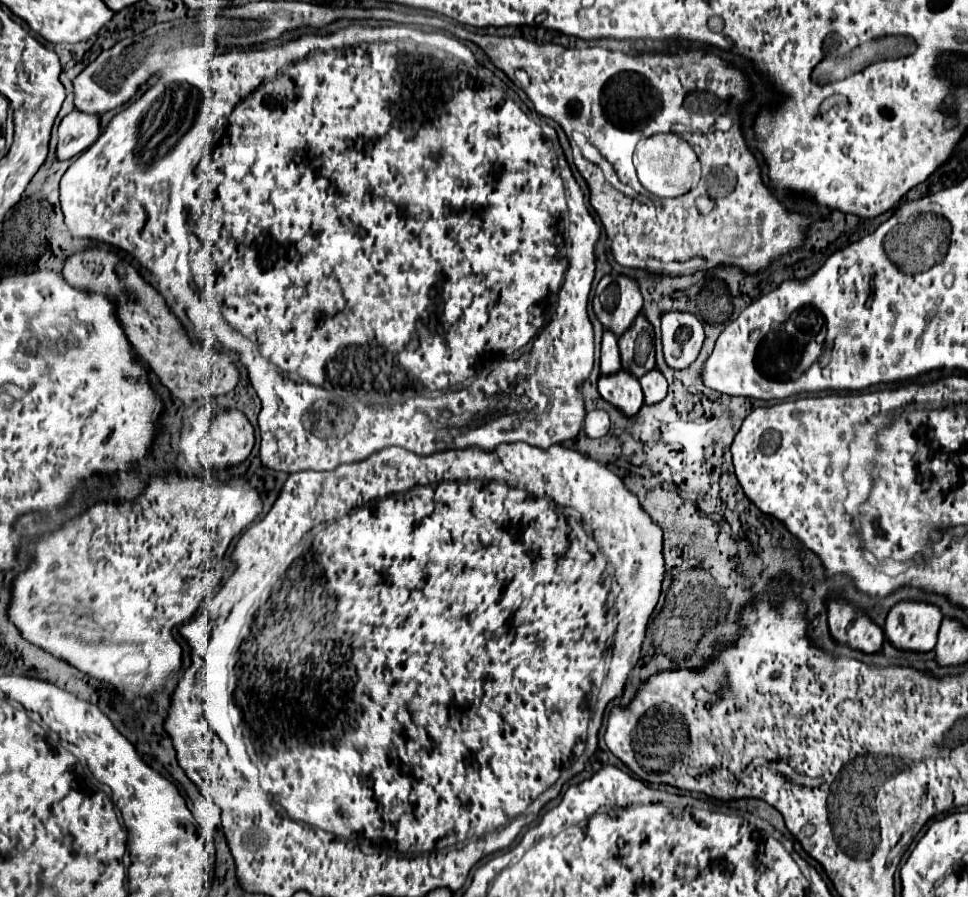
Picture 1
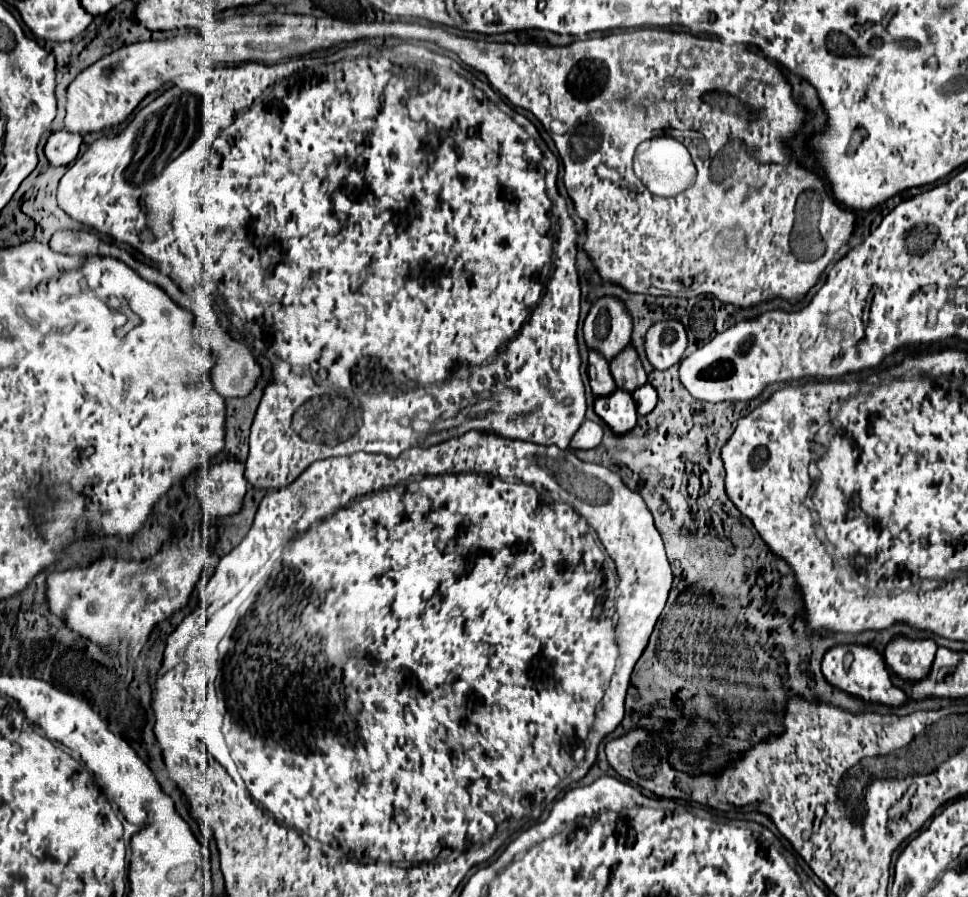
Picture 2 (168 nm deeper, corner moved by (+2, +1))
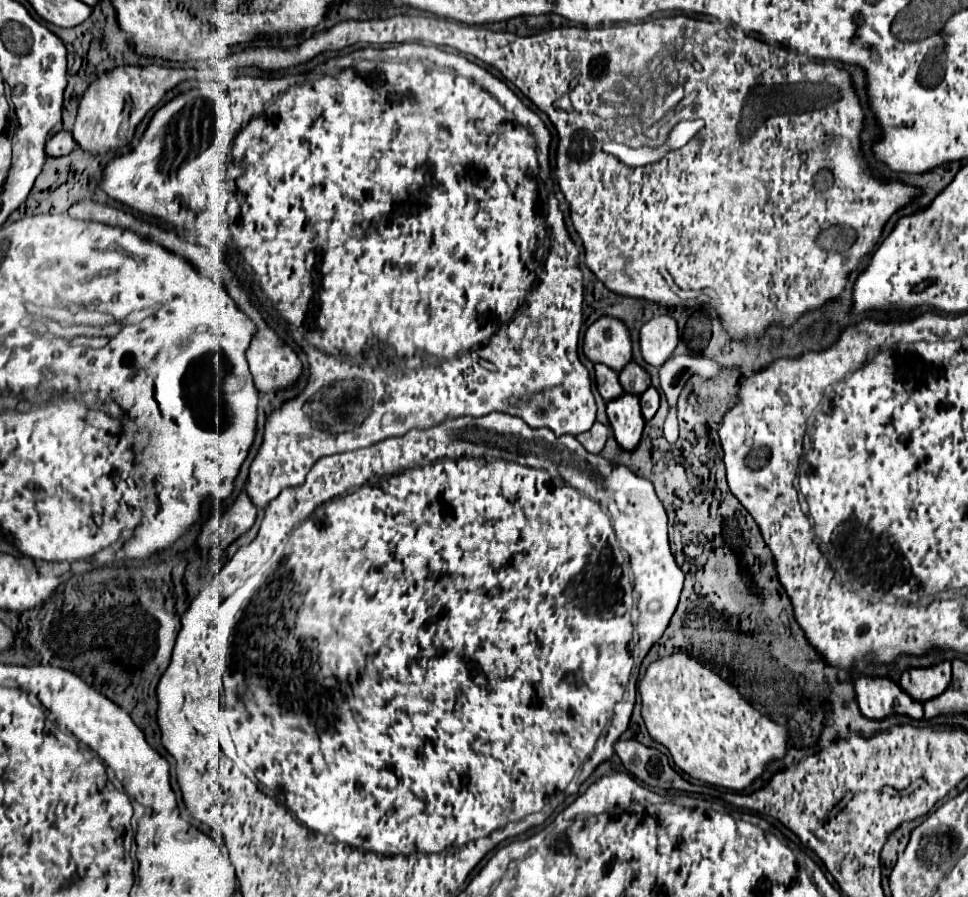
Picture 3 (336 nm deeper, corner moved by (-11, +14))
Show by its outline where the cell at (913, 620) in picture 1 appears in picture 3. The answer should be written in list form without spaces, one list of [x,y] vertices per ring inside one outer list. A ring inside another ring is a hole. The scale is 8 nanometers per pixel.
[[[940,661],[930,667],[910,667],[902,673],[900,685],[906,689],[910,697],[916,697],[918,701],[926,701],[926,697],[940,695],[950,681],[950,661]]]

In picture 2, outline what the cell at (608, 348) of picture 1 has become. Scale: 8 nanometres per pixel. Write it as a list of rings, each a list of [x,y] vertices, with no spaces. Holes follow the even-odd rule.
[[[593,350],[589,352],[589,358],[587,358],[587,376],[589,376],[593,396],[607,396],[611,394],[611,390],[617,388],[609,372],[609,362]]]

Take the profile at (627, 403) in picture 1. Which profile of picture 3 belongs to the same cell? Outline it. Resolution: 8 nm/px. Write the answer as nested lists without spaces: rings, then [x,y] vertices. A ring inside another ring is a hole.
[[[624,393],[622,397],[606,403],[606,413],[620,447],[632,451],[638,445],[644,429],[640,397],[634,393]]]

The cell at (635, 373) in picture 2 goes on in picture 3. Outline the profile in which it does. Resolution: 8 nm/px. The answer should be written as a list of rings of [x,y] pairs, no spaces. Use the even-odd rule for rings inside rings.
[[[630,361],[622,371],[620,371],[620,383],[624,385],[626,393],[644,393],[650,387],[650,373],[642,369],[638,363]]]

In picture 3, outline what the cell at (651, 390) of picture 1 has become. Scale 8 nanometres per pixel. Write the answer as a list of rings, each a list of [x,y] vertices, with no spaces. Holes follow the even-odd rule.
[[[650,387],[648,391],[644,391],[640,395],[640,405],[642,405],[644,419],[650,419],[658,411],[658,405],[660,405],[660,393],[658,393],[658,389]]]

